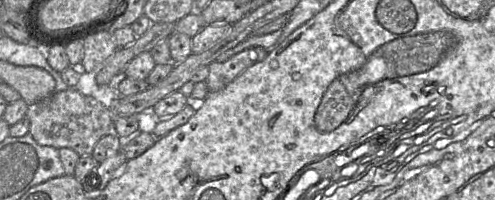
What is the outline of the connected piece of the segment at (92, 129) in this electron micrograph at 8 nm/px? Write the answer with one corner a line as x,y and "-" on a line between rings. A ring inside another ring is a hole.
75,88
54,92
28,105
25,118
29,121
29,134
39,145
56,149
70,148
79,156
90,156
96,143
109,135
109,129
115,121
108,108

